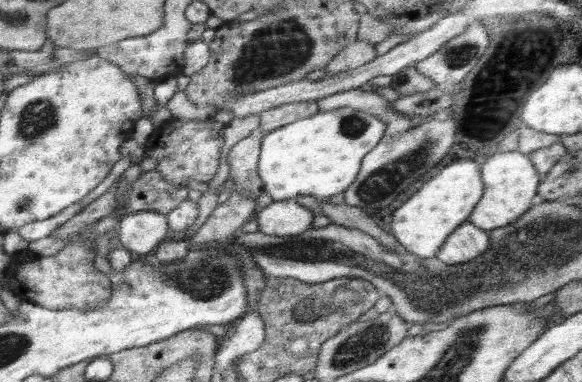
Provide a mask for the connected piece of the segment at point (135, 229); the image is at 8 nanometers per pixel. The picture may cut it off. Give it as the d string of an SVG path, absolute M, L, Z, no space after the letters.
M154 211L127 213L118 229L122 248L139 256L152 257L154 251L168 237L168 216Z

